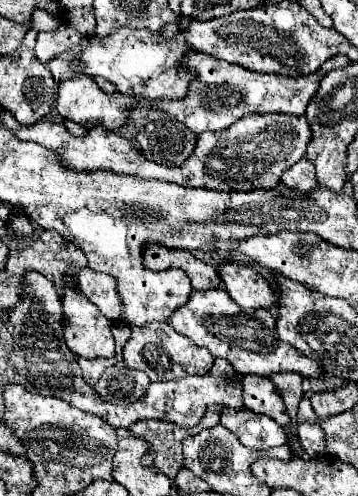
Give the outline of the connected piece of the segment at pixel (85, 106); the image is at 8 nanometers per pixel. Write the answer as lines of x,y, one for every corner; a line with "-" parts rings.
80,75
80,77
72,77
66,81
58,83
58,99
56,99
56,109
64,119
70,119
78,125
104,125
110,131
116,131
118,127
124,125
128,113
132,109
136,109
136,97
126,97
120,93
112,93
106,95
100,91
100,87
96,85
96,81
92,77

